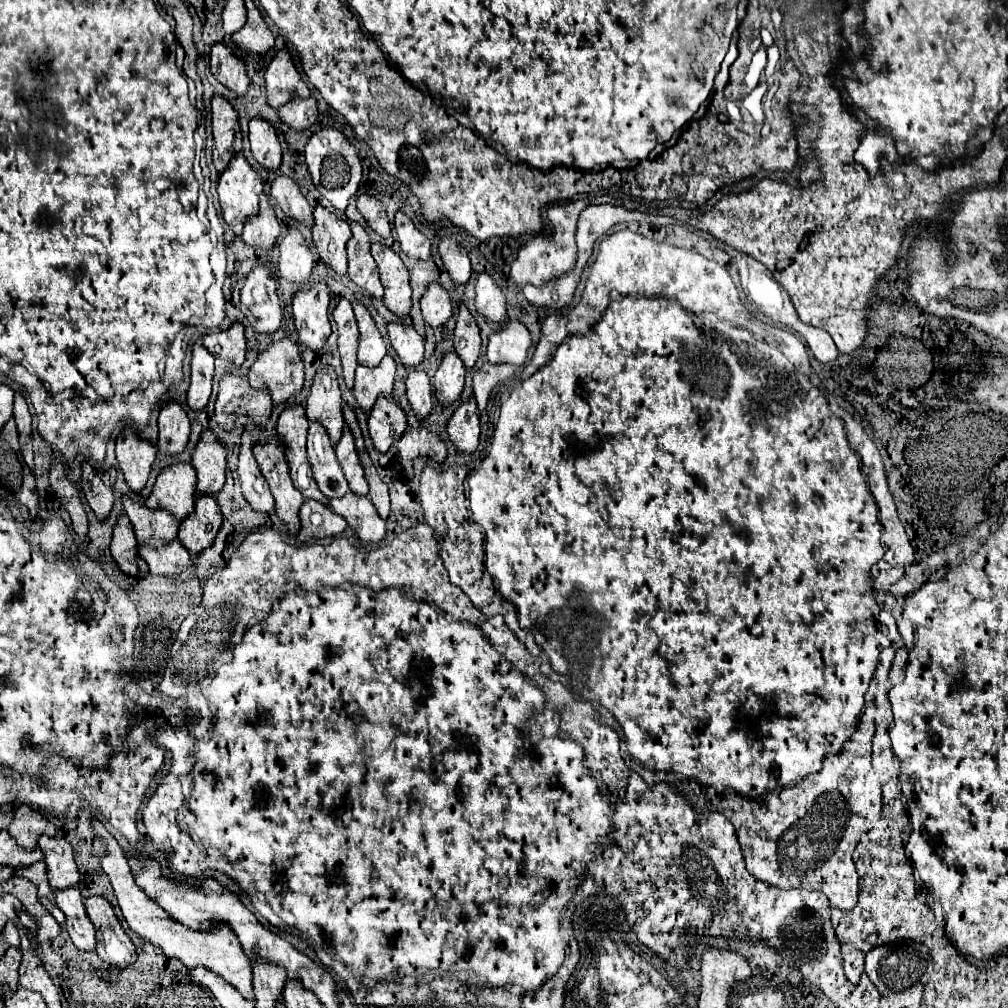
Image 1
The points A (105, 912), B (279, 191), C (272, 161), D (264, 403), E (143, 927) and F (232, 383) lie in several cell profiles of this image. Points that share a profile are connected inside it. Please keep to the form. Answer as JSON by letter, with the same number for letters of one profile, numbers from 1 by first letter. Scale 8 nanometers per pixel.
{"A":1,"B":2,"C":3,"D":4,"E":5,"F":4}

